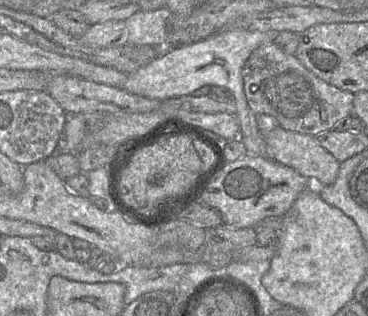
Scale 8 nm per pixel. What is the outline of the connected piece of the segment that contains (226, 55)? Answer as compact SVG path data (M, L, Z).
M219 31L218 33L197 43L178 48L172 48L168 51L168 53L162 53L149 64L141 67L132 74L128 74L128 79L123 89L129 93L141 97L165 101L176 97L190 95L192 92L203 86L224 87L230 90L233 95L234 115L237 118L240 129L239 139L245 145L247 150L246 155L267 158L266 143L256 124L258 116L250 109L246 100L242 70L252 52L264 44L274 42L275 36L278 33L279 32L274 31Z

